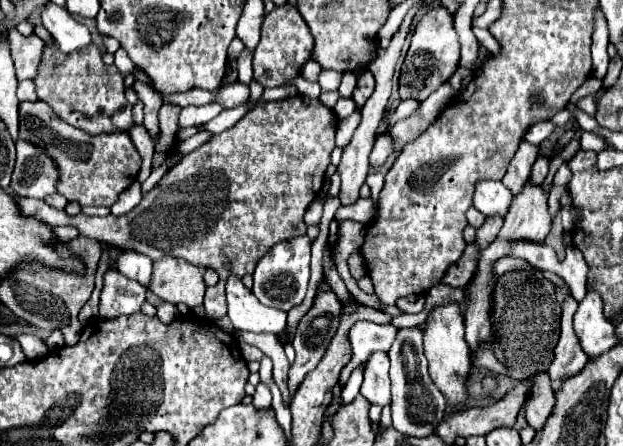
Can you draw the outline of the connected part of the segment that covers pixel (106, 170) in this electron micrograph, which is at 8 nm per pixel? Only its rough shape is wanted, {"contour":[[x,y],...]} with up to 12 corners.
{"contour":[[45,102],[19,104],[19,138],[43,146],[59,194],[113,206],[141,156],[127,132],[91,136]]}

